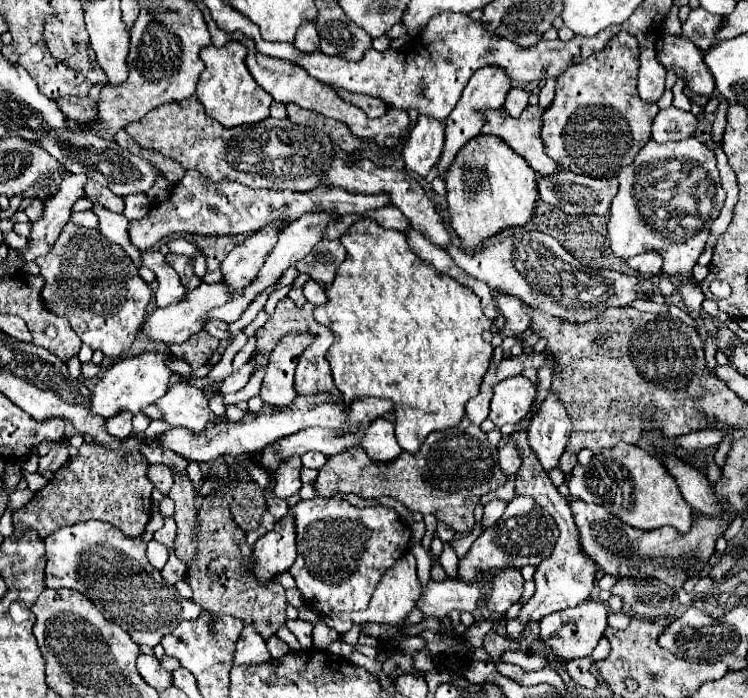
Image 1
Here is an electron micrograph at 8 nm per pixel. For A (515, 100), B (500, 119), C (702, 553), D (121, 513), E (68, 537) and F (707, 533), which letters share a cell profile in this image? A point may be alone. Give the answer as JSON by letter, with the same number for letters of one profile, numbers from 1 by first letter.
{"A":1,"B":2,"C":3,"D":4,"E":5,"F":3}

